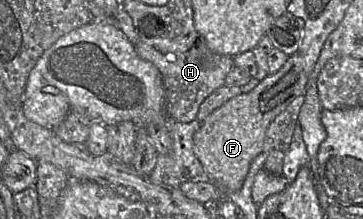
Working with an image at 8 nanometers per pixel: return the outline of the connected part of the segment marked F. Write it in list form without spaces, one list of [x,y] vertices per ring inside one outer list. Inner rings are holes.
[[[293,54],[279,71],[266,76],[253,90],[229,99],[201,121],[194,135],[194,152],[223,198],[242,188],[251,163],[262,152],[269,124],[296,98],[304,97],[307,79],[303,60]]]

